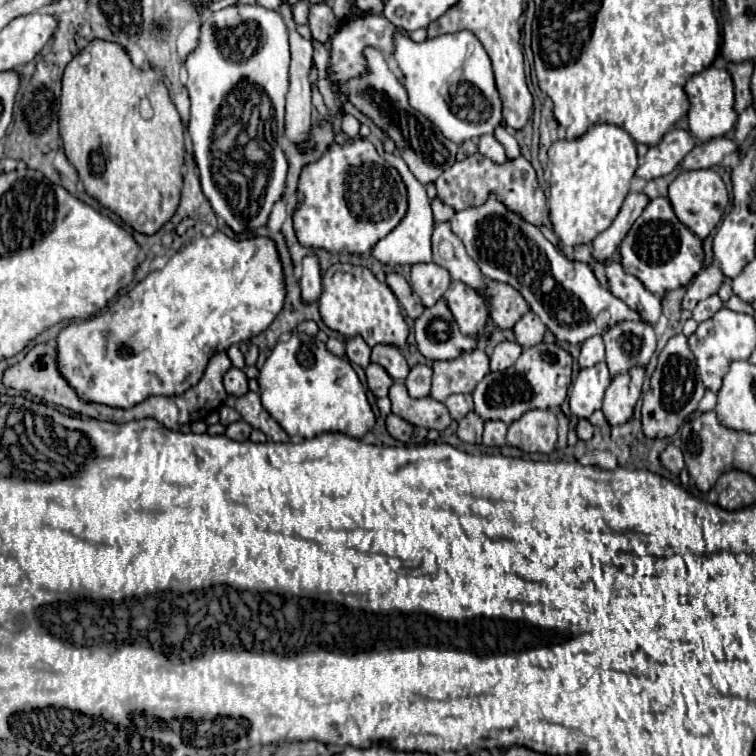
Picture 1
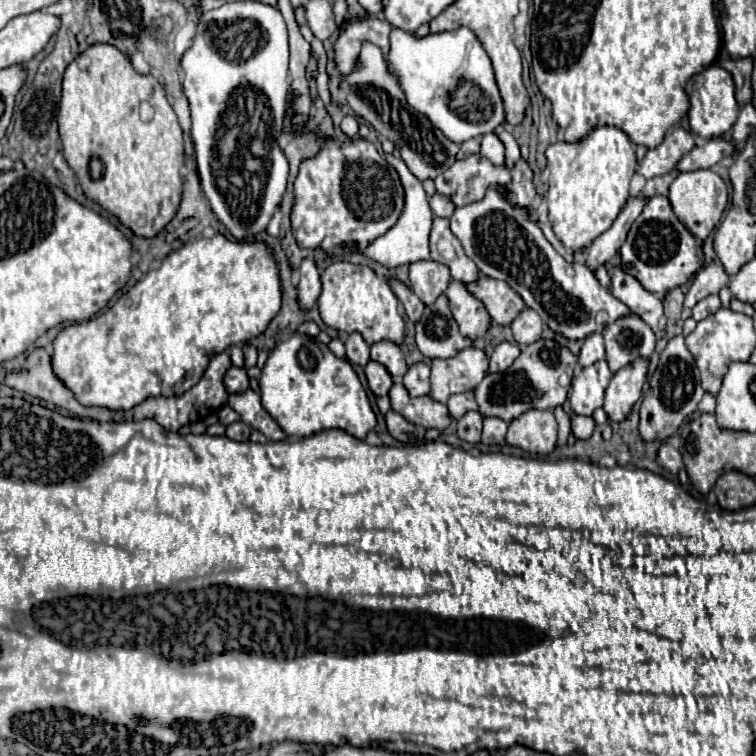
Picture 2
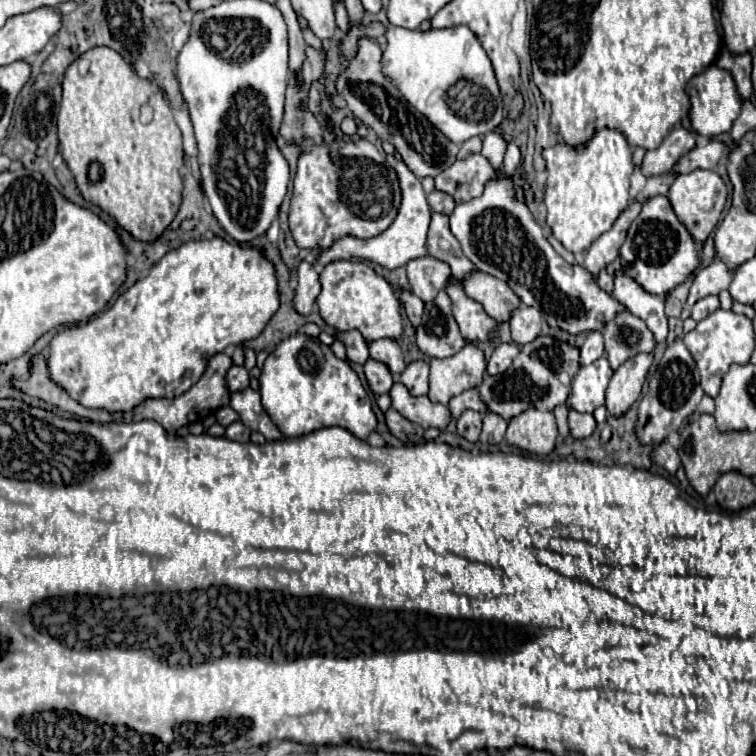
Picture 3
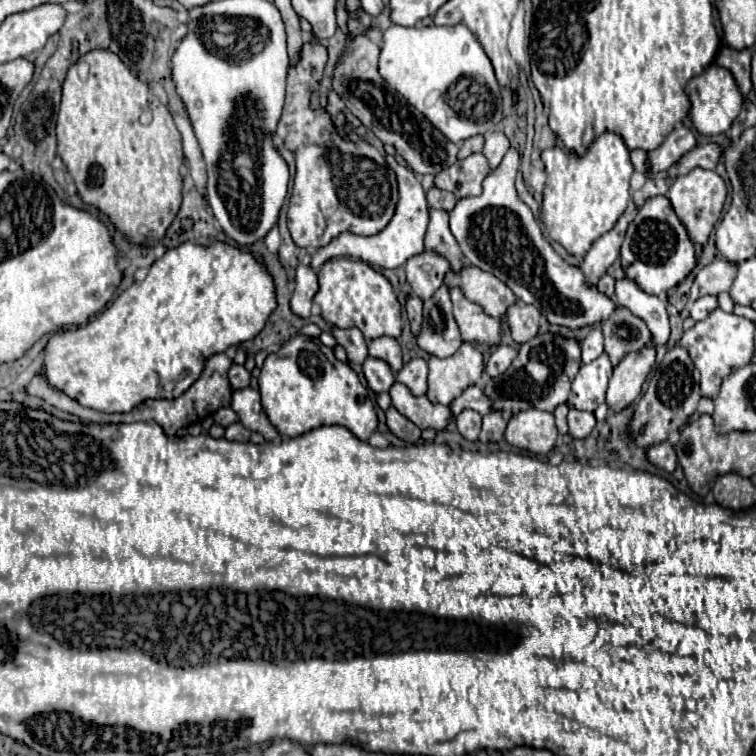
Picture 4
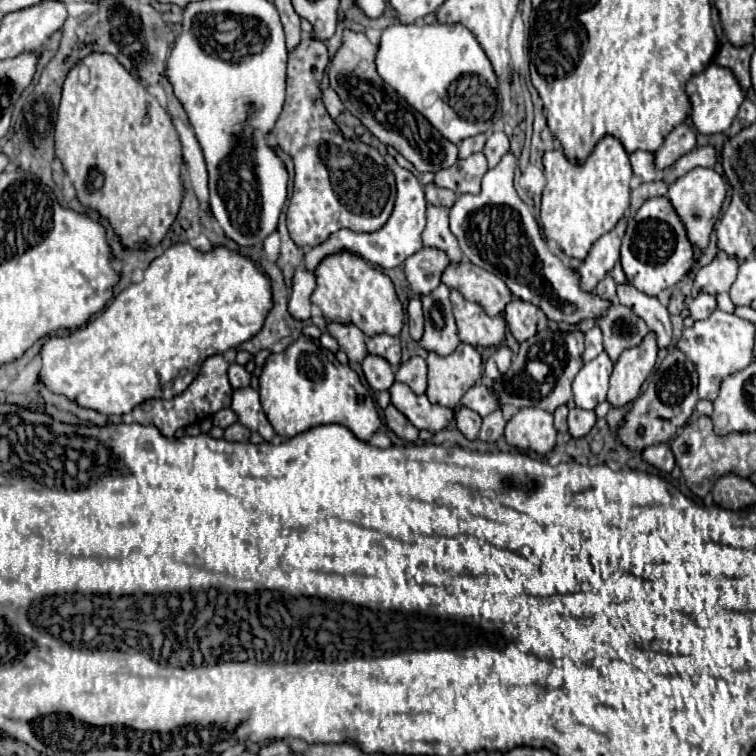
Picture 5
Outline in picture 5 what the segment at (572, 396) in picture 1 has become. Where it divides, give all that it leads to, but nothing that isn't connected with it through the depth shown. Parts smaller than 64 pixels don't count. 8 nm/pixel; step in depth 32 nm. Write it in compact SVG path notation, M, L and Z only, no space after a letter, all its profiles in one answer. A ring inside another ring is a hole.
M602 352L596 360L590 360L582 366L572 384L574 402L578 408L594 410L598 402L606 400L612 366L614 364L606 352Z

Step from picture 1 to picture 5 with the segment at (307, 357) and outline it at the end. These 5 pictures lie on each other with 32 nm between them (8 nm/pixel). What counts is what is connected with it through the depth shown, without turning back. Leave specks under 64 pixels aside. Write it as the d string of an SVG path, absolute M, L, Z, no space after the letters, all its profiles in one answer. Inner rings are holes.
M300 336L284 352L268 356L260 376L260 402L280 438L292 438L320 424L342 424L358 440L368 442L380 426L376 406L358 374L306 336Z

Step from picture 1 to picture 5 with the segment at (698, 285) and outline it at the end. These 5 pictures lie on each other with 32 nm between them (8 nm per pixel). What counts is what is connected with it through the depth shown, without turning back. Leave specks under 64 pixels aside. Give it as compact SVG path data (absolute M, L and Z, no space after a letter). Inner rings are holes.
M718 252L716 258L710 264L706 264L704 268L700 268L700 272L696 274L692 294L696 296L698 292L706 292L706 294L728 292L732 282L736 280L738 266L740 266L740 260L724 252Z

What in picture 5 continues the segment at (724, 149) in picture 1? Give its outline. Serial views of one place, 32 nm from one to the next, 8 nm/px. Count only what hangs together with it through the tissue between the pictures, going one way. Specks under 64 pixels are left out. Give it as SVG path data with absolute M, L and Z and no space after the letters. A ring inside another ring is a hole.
M704 146L704 148L694 148L692 152L684 154L680 160L676 160L676 164L672 164L672 168L664 168L664 176L662 180L666 184L672 184L676 178L684 176L686 172L690 172L696 166L704 166L704 168L712 168L716 164L716 150L712 146Z

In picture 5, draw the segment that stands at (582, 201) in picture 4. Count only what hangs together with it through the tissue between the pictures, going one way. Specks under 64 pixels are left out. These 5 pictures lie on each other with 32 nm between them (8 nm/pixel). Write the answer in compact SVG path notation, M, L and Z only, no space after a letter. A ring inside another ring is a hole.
M602 138L584 164L570 162L560 150L544 154L546 186L540 204L540 224L546 240L554 240L568 258L584 260L592 244L610 232L630 206L632 166L624 146L612 138Z

